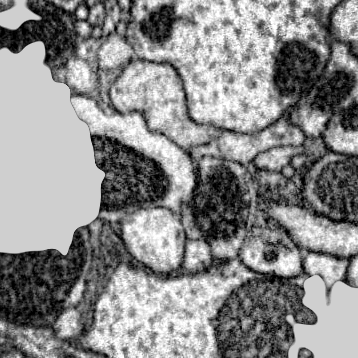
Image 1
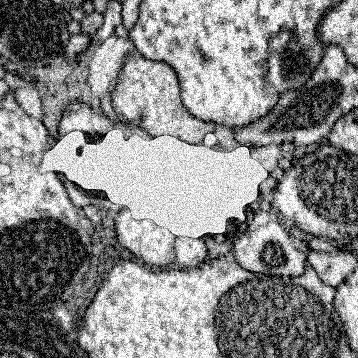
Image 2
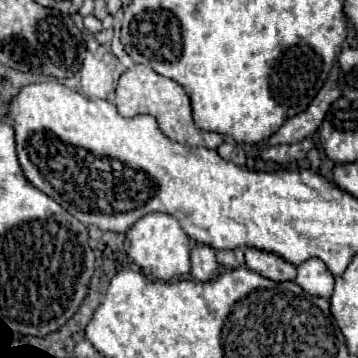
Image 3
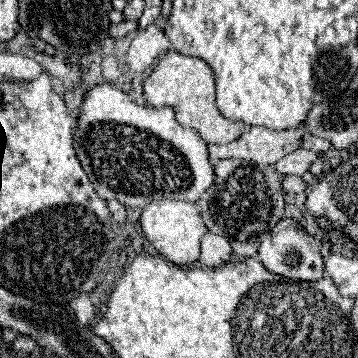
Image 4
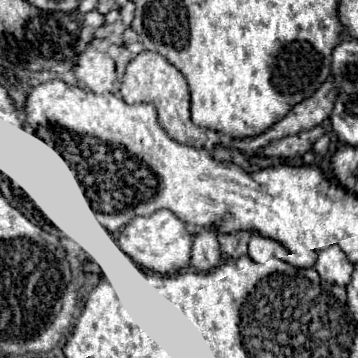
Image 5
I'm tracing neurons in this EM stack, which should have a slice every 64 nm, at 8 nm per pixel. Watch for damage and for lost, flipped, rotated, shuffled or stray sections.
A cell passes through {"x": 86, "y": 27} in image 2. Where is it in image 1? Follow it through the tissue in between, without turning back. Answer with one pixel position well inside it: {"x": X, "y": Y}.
{"x": 97, "y": 15}

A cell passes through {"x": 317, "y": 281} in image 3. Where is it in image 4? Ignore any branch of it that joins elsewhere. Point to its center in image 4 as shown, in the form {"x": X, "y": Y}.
{"x": 352, "y": 276}

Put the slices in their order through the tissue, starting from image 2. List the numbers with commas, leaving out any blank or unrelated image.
2, 4, 1, 5, 3

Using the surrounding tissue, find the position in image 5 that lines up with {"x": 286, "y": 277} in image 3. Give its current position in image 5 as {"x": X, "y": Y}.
{"x": 303, "y": 265}

